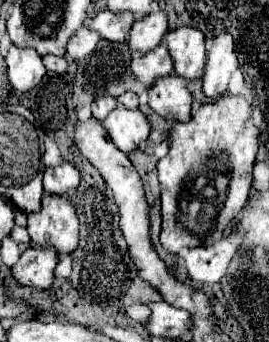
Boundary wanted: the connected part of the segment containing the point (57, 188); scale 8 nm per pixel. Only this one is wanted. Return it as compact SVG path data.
M70 163L48 167L44 171L44 193L66 195L70 189L76 189L78 183L80 183L80 173Z

